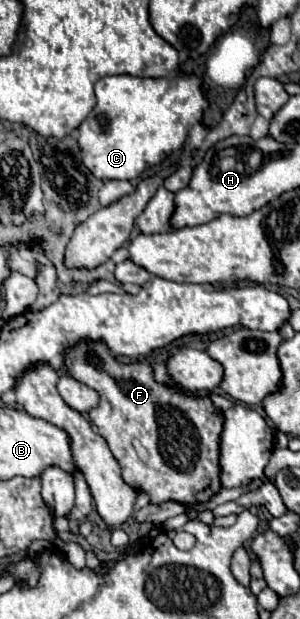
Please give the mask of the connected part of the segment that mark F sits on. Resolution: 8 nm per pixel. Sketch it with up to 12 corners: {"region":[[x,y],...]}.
{"region":[[77,343],[65,371],[123,481],[151,503],[221,489],[223,413]]}

